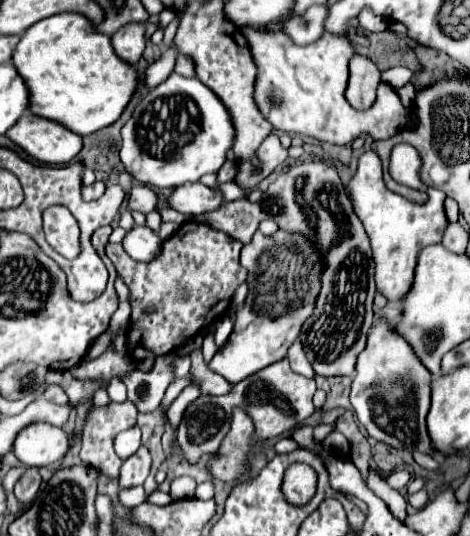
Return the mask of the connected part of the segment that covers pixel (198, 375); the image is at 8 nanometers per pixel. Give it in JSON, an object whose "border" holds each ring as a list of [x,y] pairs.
{"border":[[[193,350],[191,354],[191,374],[195,376],[195,382],[199,382],[201,386],[201,394],[211,394],[211,396],[221,396],[221,394],[229,394],[231,386],[223,376],[207,370],[207,364],[203,362],[201,350]]]}

